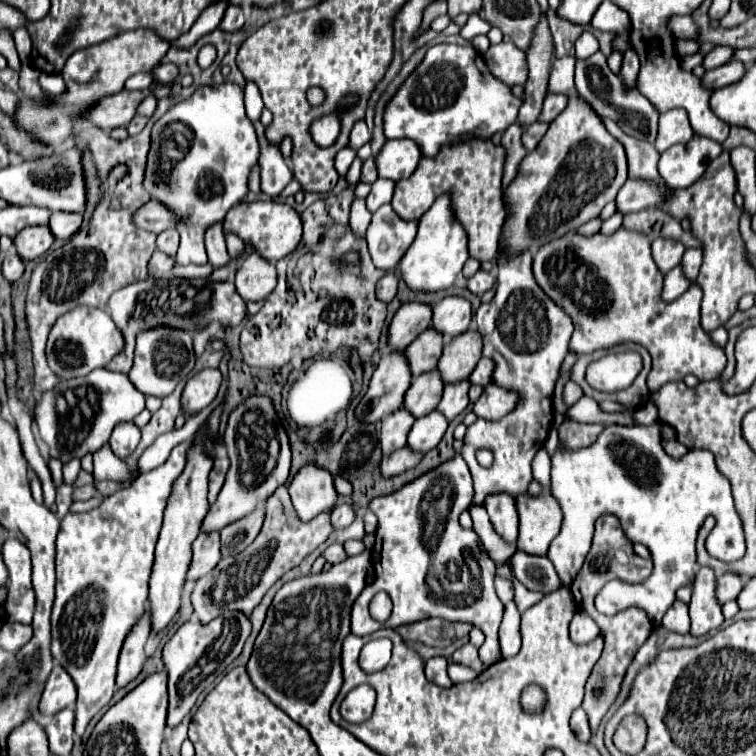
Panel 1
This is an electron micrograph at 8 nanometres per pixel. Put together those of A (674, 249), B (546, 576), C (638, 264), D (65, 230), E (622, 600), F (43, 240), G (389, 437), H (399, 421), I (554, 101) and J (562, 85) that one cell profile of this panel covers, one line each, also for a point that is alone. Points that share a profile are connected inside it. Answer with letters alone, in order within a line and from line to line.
A
B
C
D
E
F
G H
I
J

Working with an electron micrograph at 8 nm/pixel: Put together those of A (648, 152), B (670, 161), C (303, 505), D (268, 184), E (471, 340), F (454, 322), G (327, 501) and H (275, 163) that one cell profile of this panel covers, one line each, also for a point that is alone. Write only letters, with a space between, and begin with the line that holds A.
A
B
C G
D H
E
F

